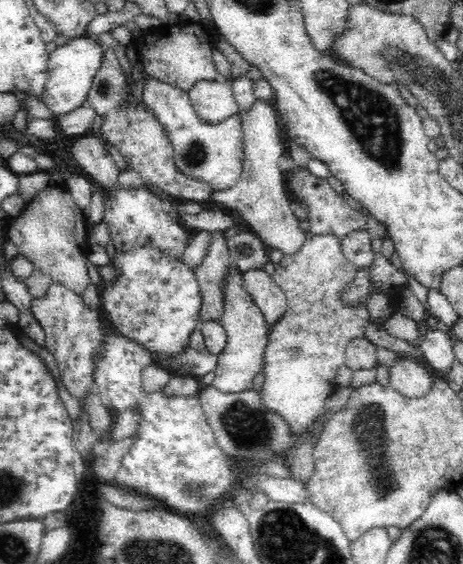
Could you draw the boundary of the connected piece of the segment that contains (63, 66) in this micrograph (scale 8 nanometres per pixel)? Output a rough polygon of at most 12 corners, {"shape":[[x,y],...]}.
{"shape":[[86,37],[50,53],[40,101],[56,113],[88,105],[104,49]]}

